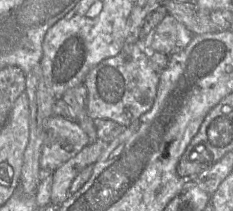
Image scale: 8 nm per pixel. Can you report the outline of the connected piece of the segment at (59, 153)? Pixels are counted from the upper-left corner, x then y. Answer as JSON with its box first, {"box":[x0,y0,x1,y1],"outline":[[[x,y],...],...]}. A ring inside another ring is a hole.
{"box":[41,116,89,172],"outline":[[[51,116],[45,123],[41,169],[54,172],[89,143],[88,135],[75,120]]]}

